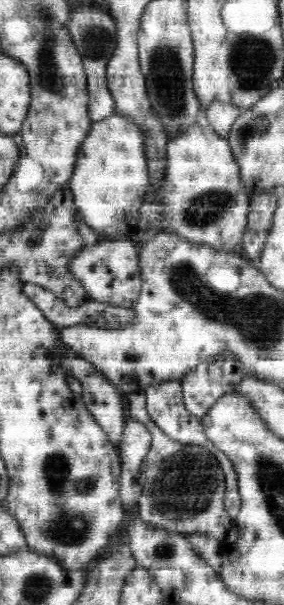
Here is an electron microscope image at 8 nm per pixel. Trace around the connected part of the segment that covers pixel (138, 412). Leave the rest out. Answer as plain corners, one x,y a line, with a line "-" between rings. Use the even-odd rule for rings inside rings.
145,391
126,394
125,400
129,420
146,425
152,435
142,470
143,494
137,506
140,519
150,527
184,534
198,533
223,541
233,527
233,520
229,519
224,507
224,472
215,455
206,448
171,439
158,428
148,415

